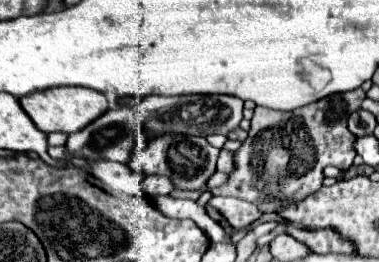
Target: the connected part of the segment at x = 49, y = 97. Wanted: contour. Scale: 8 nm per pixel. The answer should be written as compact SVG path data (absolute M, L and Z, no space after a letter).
M50 88L50 92L34 92L34 96L20 98L20 104L24 112L32 118L32 122L38 126L38 130L46 134L80 132L108 110L108 98L102 96L102 92L94 92L90 88Z

